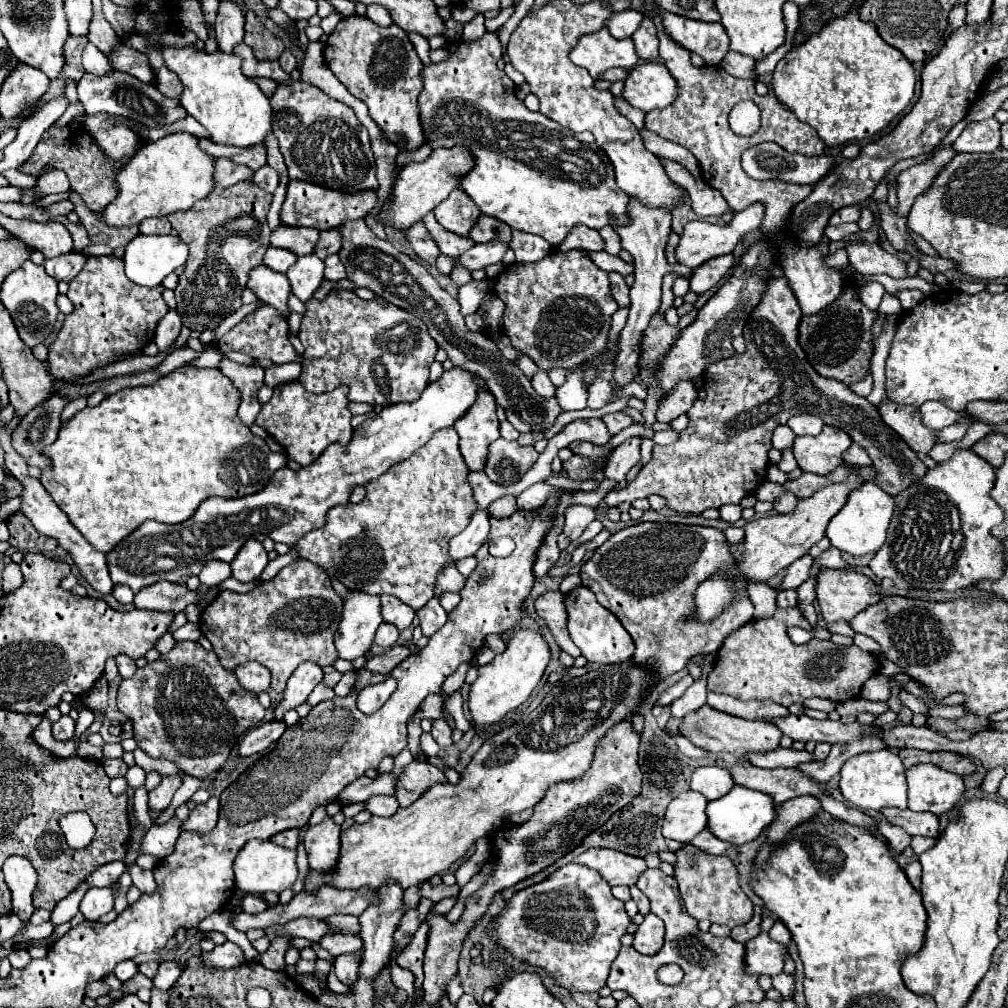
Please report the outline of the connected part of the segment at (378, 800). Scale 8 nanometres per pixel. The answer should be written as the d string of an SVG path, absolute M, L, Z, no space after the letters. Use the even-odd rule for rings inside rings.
M371 796L365 800L365 810L377 816L391 816L399 808L397 800L393 796Z

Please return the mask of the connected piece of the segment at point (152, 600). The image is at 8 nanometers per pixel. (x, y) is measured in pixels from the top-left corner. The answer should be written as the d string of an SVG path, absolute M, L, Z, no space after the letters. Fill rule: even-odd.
M157 582L153 586L143 588L135 594L135 606L143 610L157 610L157 612L181 612L187 604L197 600L197 592L189 590L185 584L169 584Z

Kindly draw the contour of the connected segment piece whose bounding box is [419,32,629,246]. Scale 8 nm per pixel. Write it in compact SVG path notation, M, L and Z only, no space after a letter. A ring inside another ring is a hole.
M487 32L473 44L463 42L445 62L429 64L423 70L425 88L419 96L419 112L425 142L433 150L463 144L475 156L473 168L459 178L459 188L465 190L483 214L509 224L513 230L539 234L551 246L559 246L575 224L597 230L611 224L609 214L615 214L625 224L629 196L617 188L613 164L605 152L599 152L593 134L571 132L541 112L531 112L517 98L513 80L497 68L499 58L501 42L493 32Z

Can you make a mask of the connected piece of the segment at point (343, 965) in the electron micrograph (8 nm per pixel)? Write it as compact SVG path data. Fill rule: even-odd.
M363 948L357 950L357 952L351 952L351 954L337 956L337 978L343 984L353 984L355 982L355 974L359 970L361 956L363 956Z

